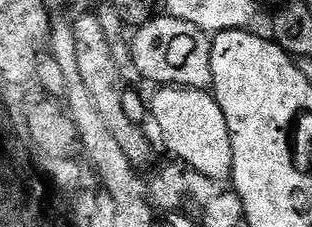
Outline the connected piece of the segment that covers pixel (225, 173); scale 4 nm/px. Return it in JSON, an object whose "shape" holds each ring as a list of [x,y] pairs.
{"shape":[[[161,86],[160,91],[150,99],[150,119],[156,122],[164,143],[168,146],[169,156],[175,157],[185,167],[197,171],[206,179],[228,181],[232,178],[234,165],[234,151],[230,145],[230,129],[226,129],[226,117],[222,117],[222,109],[218,105],[215,95],[207,90],[195,91],[193,87],[166,87]]]}

